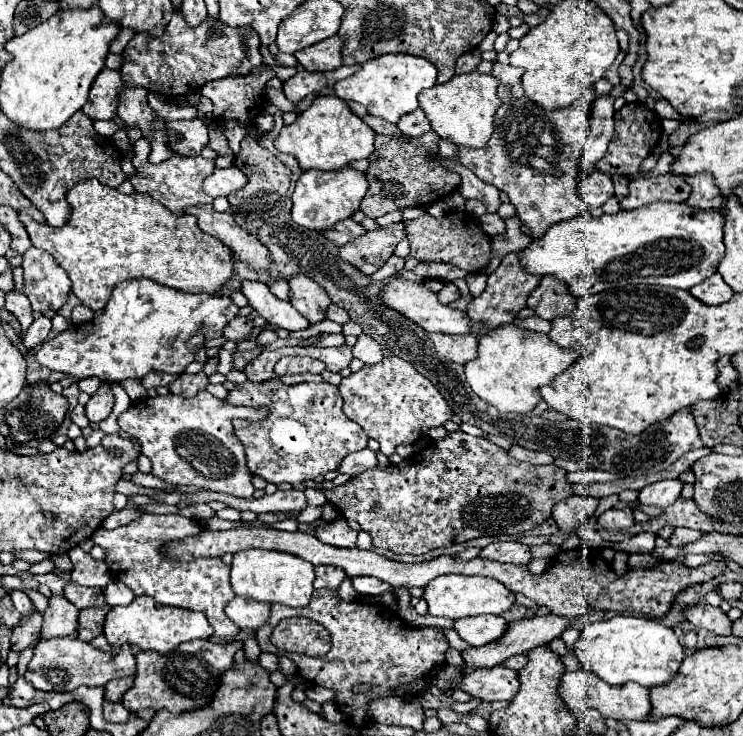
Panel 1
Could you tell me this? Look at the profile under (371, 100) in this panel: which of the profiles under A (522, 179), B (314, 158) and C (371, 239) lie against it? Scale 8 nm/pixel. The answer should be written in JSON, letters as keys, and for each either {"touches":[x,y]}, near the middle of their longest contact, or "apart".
{"A":"apart","B":{"touches":[339,97]},"C":"apart"}

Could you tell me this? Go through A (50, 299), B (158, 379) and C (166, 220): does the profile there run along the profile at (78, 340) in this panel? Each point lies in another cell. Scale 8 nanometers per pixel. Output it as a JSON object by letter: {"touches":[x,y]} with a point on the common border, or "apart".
{"A":"apart","B":{"touches":[158,371]},"C":{"touches":[159,283]}}

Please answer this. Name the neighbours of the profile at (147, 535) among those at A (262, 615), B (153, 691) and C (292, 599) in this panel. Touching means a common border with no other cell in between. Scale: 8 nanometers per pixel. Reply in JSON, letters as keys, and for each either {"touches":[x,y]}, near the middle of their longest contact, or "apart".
{"A":{"touches":[228,617]},"B":{"touches":[228,642]},"C":{"touches":[230,583]}}

